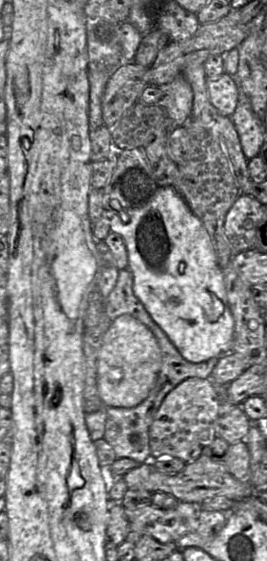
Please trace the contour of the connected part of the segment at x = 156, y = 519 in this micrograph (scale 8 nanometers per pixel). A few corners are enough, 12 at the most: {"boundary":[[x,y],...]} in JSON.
{"boundary":[[150,504],[126,511],[129,523],[160,543],[195,532],[200,504]]}

